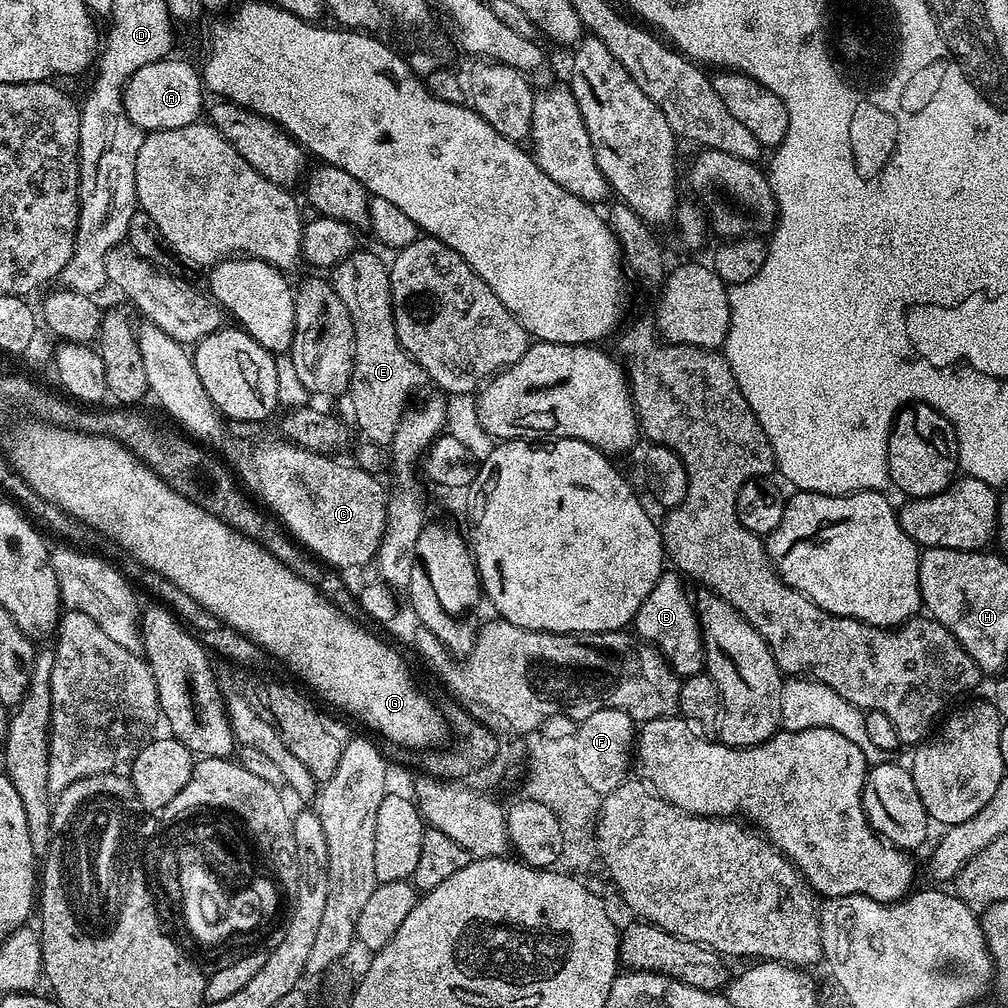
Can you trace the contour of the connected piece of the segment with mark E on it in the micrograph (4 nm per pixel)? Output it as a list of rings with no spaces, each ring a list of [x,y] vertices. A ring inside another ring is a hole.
[[[357,250],[342,258],[336,267],[331,269],[330,279],[338,298],[350,313],[350,322],[354,322],[354,362],[352,363],[352,377],[348,383],[346,400],[352,403],[352,416],[360,427],[360,432],[365,441],[381,446],[391,445],[394,434],[400,425],[406,409],[409,407],[412,395],[420,388],[420,383],[425,383],[424,372],[413,362],[410,354],[402,350],[398,342],[398,334],[394,330],[394,316],[392,314],[392,299],[390,298],[390,278],[388,277],[389,265],[384,264],[372,252]]]

